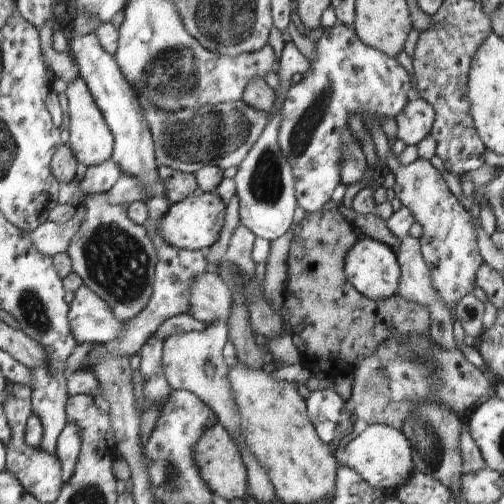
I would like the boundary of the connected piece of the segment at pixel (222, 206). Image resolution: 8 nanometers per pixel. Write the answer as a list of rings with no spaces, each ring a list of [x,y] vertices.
[[[194,192],[184,200],[170,205],[157,229],[159,235],[172,246],[200,251],[212,246],[219,239],[226,211],[227,203],[216,193]]]

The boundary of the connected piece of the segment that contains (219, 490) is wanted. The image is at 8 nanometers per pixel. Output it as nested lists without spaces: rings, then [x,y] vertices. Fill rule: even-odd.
[[[220,423],[202,433],[195,446],[194,460],[202,480],[214,494],[226,498],[228,502],[236,498],[244,499],[244,495],[248,493],[247,470],[236,442]]]

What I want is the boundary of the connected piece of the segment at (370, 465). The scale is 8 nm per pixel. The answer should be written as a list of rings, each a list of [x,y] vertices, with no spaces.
[[[368,425],[363,432],[348,441],[345,451],[348,453],[347,466],[355,470],[373,489],[399,489],[414,471],[410,441],[401,429],[392,428],[390,425]]]

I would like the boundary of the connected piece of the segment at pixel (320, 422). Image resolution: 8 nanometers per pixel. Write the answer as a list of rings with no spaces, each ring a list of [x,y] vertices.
[[[334,388],[313,391],[305,401],[308,418],[314,425],[316,434],[324,444],[331,445],[332,440],[339,436],[338,424],[350,416],[344,407],[345,401]]]

